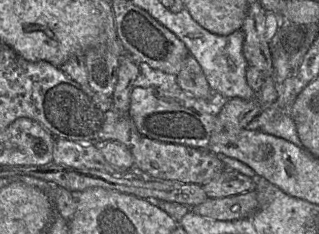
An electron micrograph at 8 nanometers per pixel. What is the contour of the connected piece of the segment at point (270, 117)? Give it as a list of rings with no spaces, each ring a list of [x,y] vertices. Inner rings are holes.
[[[276,101],[268,109],[256,116],[246,128],[262,131],[285,139],[298,147],[303,147],[289,111],[276,107]]]

